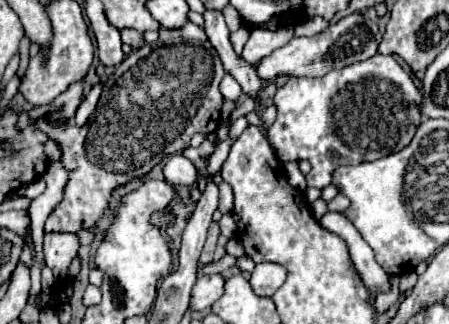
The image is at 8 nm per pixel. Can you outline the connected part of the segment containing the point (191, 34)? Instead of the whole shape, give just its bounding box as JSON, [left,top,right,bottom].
[34,22,224,234]

